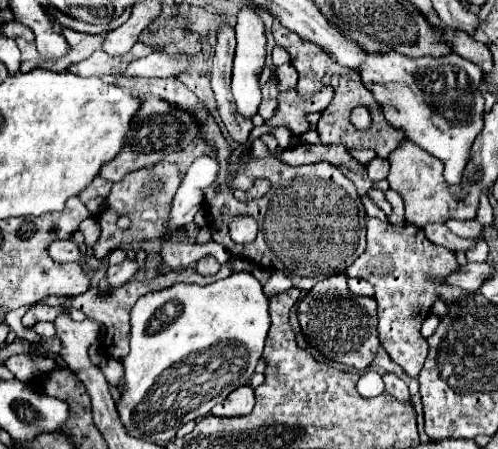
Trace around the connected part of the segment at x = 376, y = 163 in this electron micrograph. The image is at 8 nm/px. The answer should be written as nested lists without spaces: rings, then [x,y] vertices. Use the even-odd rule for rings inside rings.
[[[376,157],[376,159],[372,159],[372,161],[368,163],[368,177],[370,177],[372,181],[386,179],[386,175],[388,175],[388,169],[390,169],[390,165],[388,165],[388,159],[380,159],[380,157]]]

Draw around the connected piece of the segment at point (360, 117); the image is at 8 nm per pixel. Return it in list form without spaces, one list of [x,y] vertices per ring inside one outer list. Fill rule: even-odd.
[[[358,105],[352,115],[350,115],[352,123],[356,129],[368,129],[368,125],[372,123],[372,117],[370,117],[370,109],[366,105]]]

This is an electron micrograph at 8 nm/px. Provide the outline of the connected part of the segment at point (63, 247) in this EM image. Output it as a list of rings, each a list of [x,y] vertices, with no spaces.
[[[66,239],[66,241],[54,241],[50,247],[48,247],[48,253],[54,261],[60,261],[60,263],[68,263],[68,261],[78,261],[80,257],[80,251],[78,251],[78,245],[72,241],[72,239]]]

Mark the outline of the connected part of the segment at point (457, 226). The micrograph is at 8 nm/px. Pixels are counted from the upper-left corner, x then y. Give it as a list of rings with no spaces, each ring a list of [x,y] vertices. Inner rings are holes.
[[[450,219],[450,221],[446,223],[446,227],[448,227],[454,235],[464,237],[464,239],[480,237],[480,229],[482,229],[482,225],[480,225],[476,219],[472,219],[472,221],[456,221],[456,219]]]

